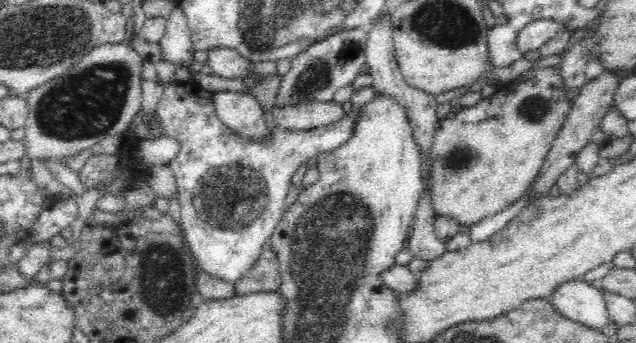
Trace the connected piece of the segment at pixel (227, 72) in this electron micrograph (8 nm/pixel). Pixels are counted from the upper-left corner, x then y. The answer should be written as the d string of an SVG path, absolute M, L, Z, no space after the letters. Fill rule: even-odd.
M223 47L209 49L207 59L213 74L222 78L246 79L250 71L251 62L233 49Z

